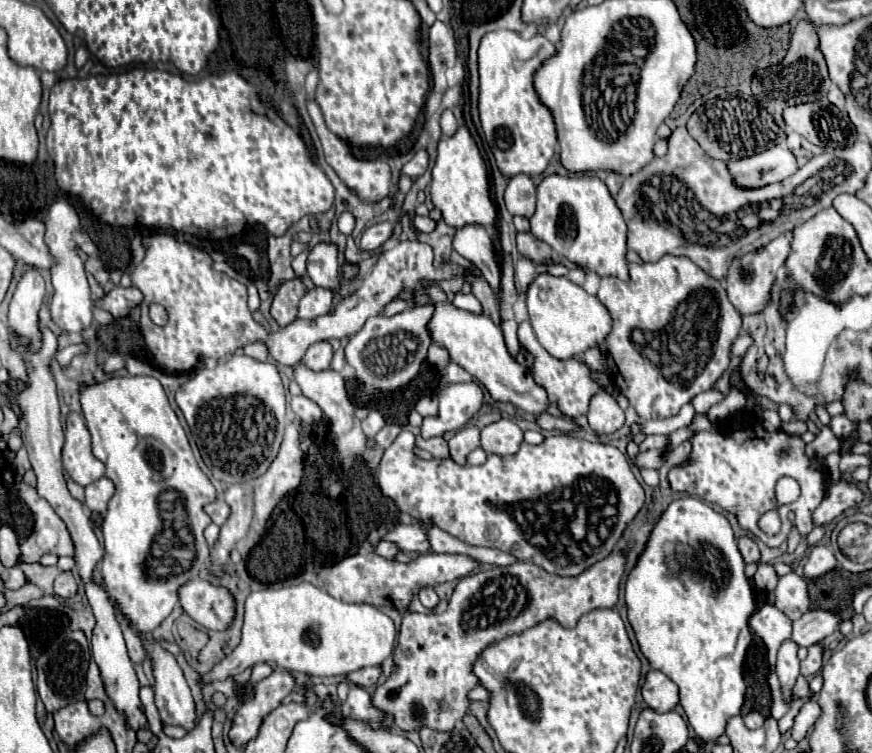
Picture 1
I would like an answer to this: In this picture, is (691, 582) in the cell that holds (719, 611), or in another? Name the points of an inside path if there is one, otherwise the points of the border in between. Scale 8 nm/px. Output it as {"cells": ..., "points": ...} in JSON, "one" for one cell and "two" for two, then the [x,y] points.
{"cells":"one","points":[[703,598]]}

